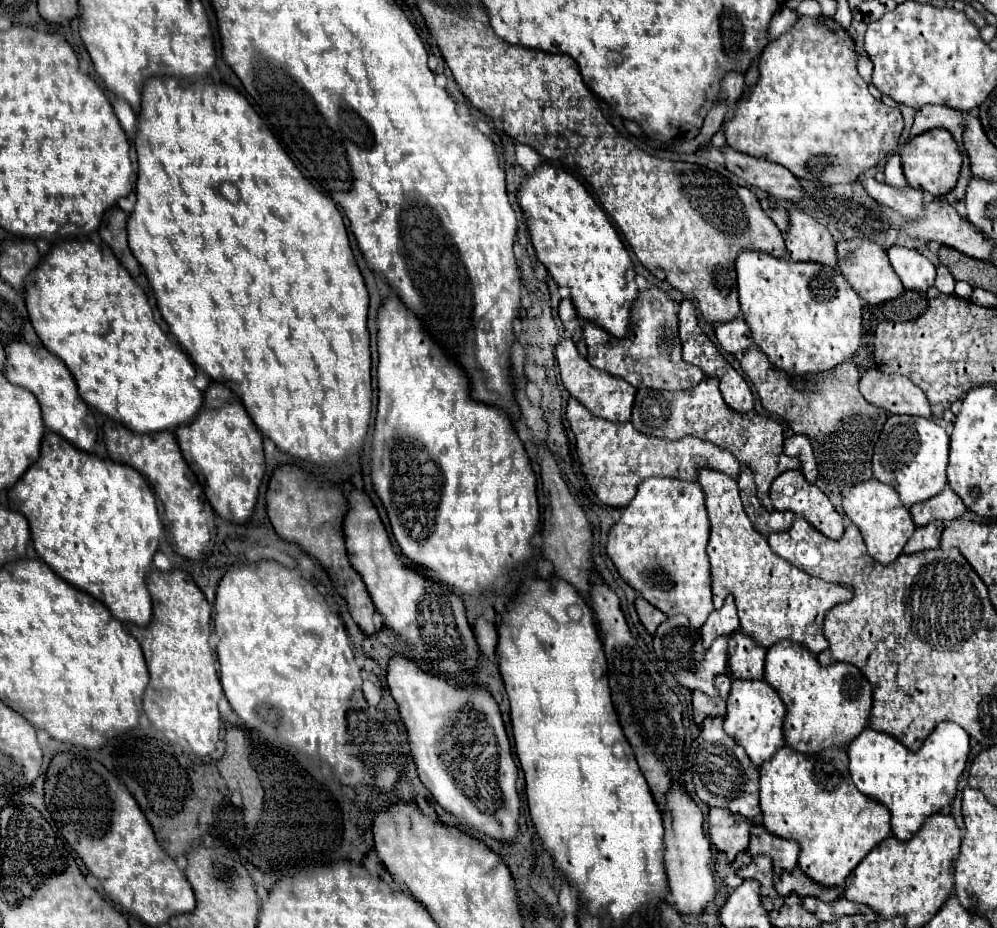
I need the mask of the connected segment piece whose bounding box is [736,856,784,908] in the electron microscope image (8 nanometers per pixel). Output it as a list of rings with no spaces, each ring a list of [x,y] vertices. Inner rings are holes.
[[[756,856],[756,858],[752,858],[752,862],[748,866],[744,866],[744,868],[740,868],[736,874],[740,878],[754,878],[754,880],[758,878],[758,882],[762,886],[762,894],[764,896],[770,896],[774,900],[774,906],[776,908],[782,906],[784,900],[774,890],[774,882],[772,882],[772,874],[774,874],[772,872],[772,860],[768,856]]]

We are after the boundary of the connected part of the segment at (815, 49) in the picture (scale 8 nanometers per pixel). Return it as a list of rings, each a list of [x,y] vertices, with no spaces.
[[[800,16],[788,32],[772,40],[762,52],[758,84],[748,98],[738,102],[734,118],[726,124],[726,144],[742,154],[776,162],[788,168],[796,178],[822,184],[854,182],[860,174],[878,166],[886,154],[898,146],[904,128],[900,110],[888,108],[868,92],[868,84],[856,70],[856,58],[854,40],[836,20],[826,16]]]

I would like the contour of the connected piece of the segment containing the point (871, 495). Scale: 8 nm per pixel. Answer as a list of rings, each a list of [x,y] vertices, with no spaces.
[[[868,480],[862,482],[858,486],[854,486],[842,502],[842,510],[844,514],[850,518],[852,524],[856,524],[856,528],[860,530],[864,544],[868,548],[868,554],[880,562],[880,564],[892,564],[904,550],[904,544],[908,542],[908,538],[912,536],[912,532],[916,530],[908,508],[902,506],[896,490],[888,484],[882,484],[878,480]]]

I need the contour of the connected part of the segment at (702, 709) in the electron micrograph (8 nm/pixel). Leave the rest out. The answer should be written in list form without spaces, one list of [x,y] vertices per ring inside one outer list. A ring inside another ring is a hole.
[[[692,692],[692,706],[694,706],[694,722],[700,726],[702,720],[708,716],[710,712],[710,706],[712,706],[712,700],[702,694],[702,692]]]

